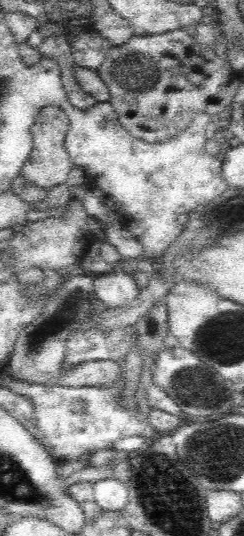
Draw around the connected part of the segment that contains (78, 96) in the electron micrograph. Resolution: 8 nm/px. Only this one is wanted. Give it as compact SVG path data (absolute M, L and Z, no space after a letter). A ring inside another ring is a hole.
M49 36L45 38L45 42L39 46L39 54L43 58L51 58L59 64L61 68L61 82L65 86L69 104L77 110L89 110L93 106L97 106L99 102L95 98L91 98L89 94L83 92L81 84L75 80L75 58L73 58L73 48L67 42L65 36Z

